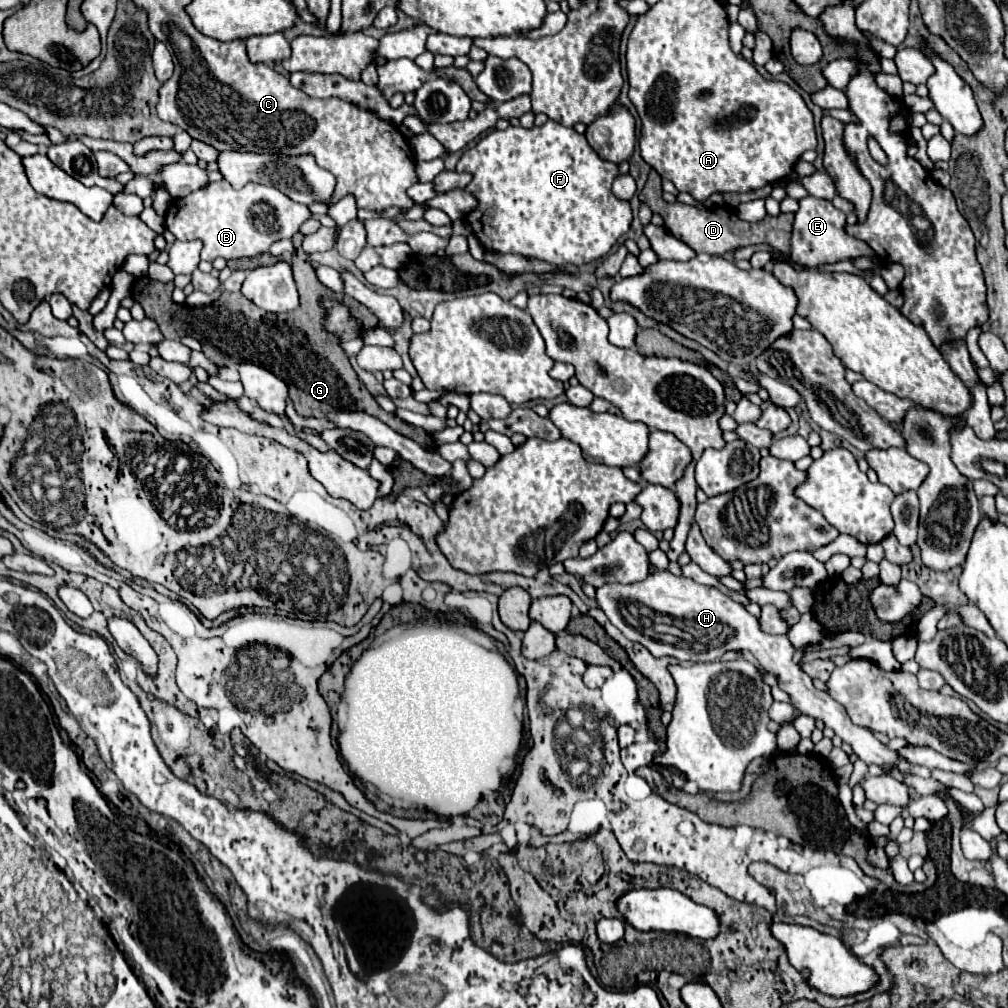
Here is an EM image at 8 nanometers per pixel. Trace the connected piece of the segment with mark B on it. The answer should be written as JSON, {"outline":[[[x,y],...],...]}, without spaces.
{"outline":[[[227,180],[209,182],[209,186],[191,192],[185,198],[173,200],[165,216],[165,226],[177,240],[203,240],[203,260],[237,260],[253,258],[269,250],[277,240],[291,238],[299,232],[301,224],[311,218],[305,204],[297,204],[273,186],[247,182],[243,188],[233,188]]]}

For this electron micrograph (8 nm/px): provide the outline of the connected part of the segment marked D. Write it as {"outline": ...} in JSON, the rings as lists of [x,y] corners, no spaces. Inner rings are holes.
{"outline":[[[651,170],[645,188],[639,194],[639,200],[645,202],[653,212],[661,214],[665,220],[665,228],[681,242],[685,242],[687,246],[691,246],[697,254],[705,252],[711,256],[721,256],[725,252],[735,252],[737,248],[743,246],[757,246],[757,244],[767,244],[773,246],[775,250],[779,250],[785,258],[789,256],[787,250],[787,238],[791,240],[791,230],[793,230],[793,214],[779,214],[773,218],[767,216],[761,222],[743,222],[733,210],[727,208],[709,208],[709,210],[699,210],[695,206],[687,206],[687,204],[667,204],[661,198],[661,176]],[[771,226],[773,226],[773,236],[771,236]]]}

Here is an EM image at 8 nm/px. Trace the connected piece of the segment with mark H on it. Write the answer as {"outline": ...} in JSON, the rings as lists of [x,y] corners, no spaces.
{"outline":[[[659,570],[649,574],[645,580],[631,584],[603,584],[595,590],[599,608],[607,614],[611,624],[619,628],[629,640],[643,644],[655,658],[673,656],[687,662],[713,662],[719,660],[729,650],[749,650],[759,664],[773,676],[777,676],[779,688],[791,696],[791,704],[803,714],[821,718],[825,726],[847,742],[853,752],[865,764],[893,764],[901,774],[915,774],[929,778],[929,768],[907,762],[899,752],[889,750],[881,744],[871,730],[855,726],[839,702],[835,702],[827,692],[815,690],[811,678],[793,662],[795,648],[787,636],[771,636],[759,628],[759,622],[753,614],[747,612],[743,604],[733,602],[715,586],[701,586],[691,578],[675,576],[669,570]]]}

